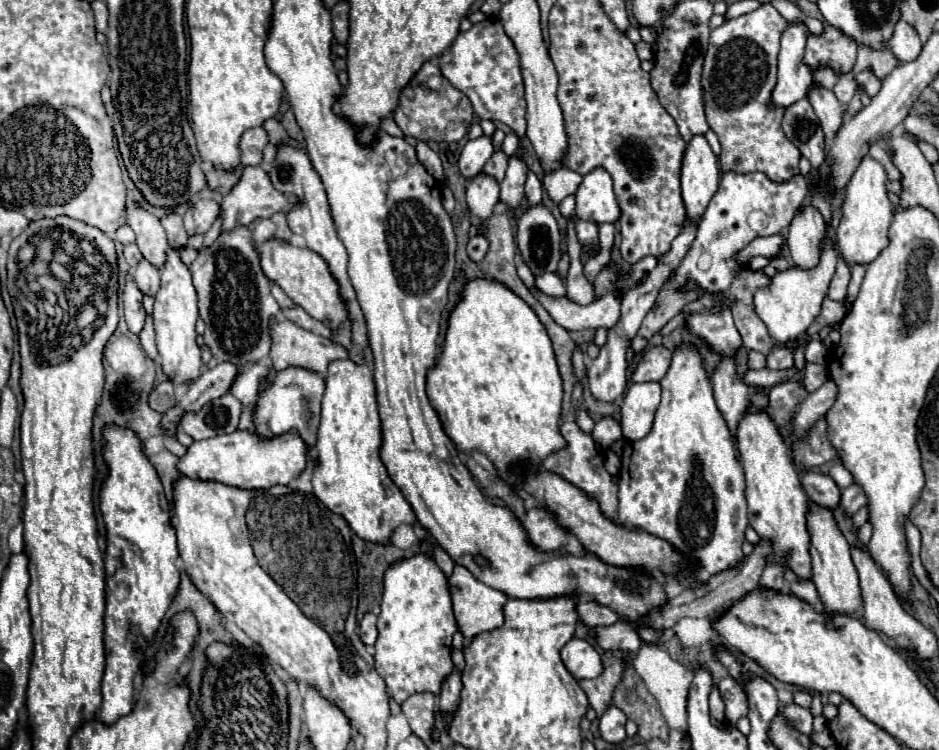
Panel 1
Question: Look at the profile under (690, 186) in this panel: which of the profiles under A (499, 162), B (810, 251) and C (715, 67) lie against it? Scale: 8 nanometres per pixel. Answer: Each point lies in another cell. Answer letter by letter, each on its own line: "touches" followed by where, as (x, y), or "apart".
A: apart
B: apart
C: touches (718, 165)

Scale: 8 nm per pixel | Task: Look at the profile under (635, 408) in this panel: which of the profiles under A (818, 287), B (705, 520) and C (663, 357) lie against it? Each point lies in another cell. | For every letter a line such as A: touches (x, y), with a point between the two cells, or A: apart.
A: apart
B: touches (653, 418)
C: touches (645, 382)

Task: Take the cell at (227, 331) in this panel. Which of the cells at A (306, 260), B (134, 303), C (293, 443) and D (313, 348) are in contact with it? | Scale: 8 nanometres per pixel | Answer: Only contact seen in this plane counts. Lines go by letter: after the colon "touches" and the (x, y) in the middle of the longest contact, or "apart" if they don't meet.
A: touches (260, 265)
B: apart
C: apart
D: touches (271, 336)

